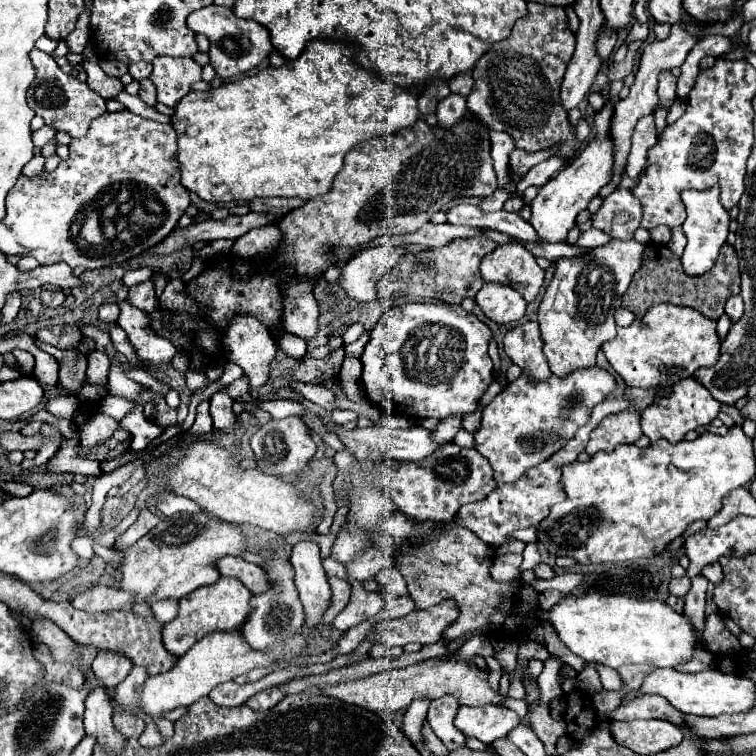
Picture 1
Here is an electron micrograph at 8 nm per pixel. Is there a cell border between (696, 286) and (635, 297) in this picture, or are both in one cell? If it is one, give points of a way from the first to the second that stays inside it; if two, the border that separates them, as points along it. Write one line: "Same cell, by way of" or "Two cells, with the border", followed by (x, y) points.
Same cell, by way of (665, 296)

